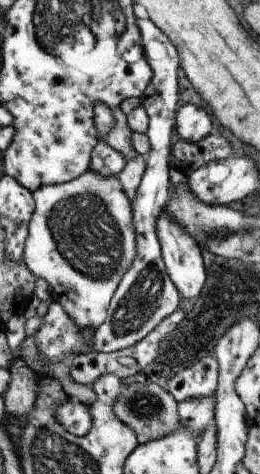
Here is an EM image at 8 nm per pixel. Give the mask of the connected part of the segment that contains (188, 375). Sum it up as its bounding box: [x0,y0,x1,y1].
[166,356,218,403]

